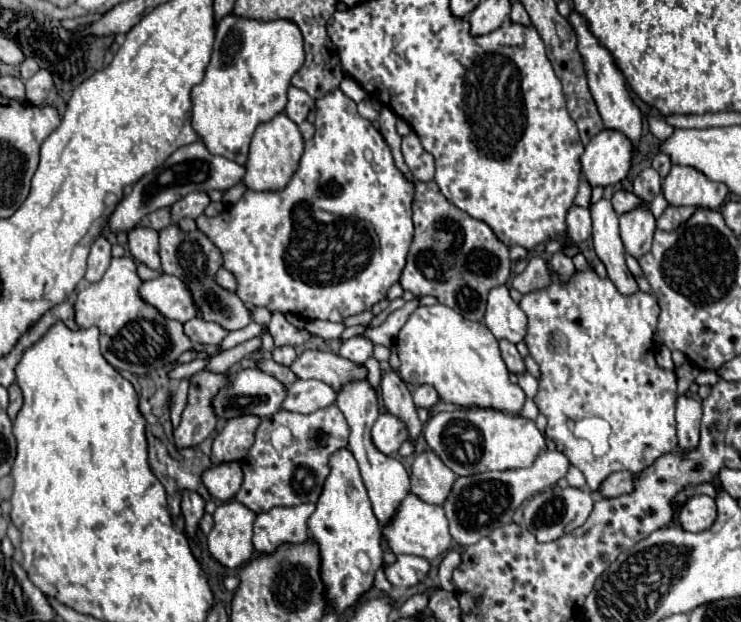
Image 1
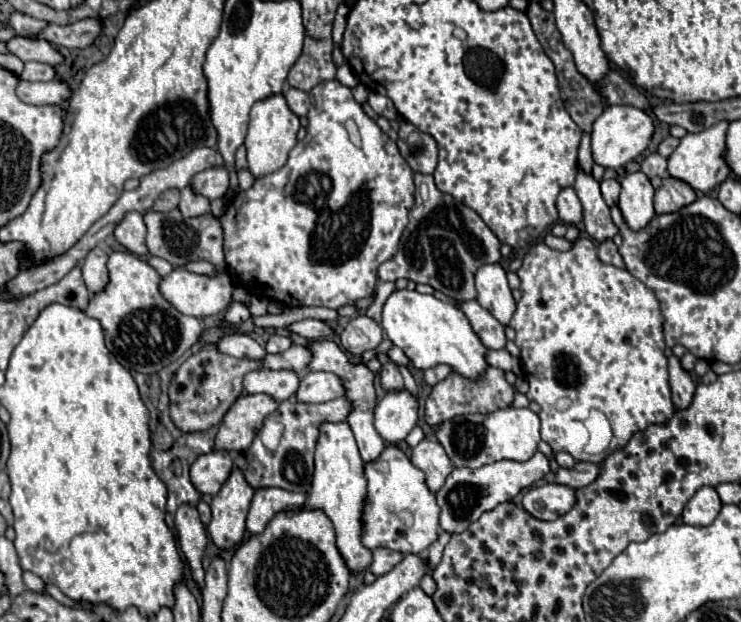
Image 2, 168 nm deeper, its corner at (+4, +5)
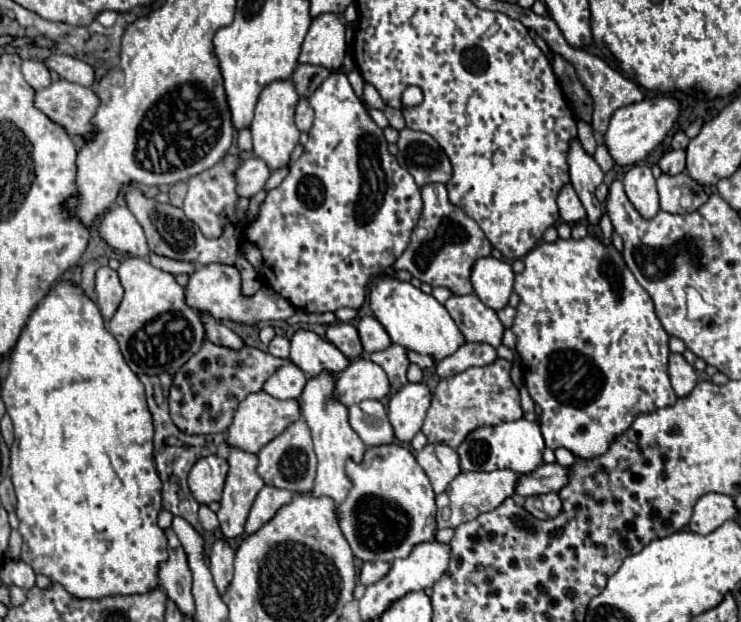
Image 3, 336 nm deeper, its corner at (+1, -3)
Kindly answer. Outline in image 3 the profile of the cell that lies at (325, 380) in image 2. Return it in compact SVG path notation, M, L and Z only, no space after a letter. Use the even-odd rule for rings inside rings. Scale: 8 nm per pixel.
M358 358L340 372L334 390L334 396L346 406L362 400L382 400L388 394L390 384L386 372L368 358Z

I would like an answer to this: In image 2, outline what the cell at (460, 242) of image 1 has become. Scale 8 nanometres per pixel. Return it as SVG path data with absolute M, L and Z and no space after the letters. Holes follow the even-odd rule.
M415 174L415 206L409 214L409 224L401 236L397 254L383 262L377 274L379 280L389 282L405 278L415 284L429 284L455 302L463 302L477 298L475 272L483 264L497 264L499 260L501 242L481 216L449 194L439 192L431 174ZM421 186L427 186L425 196L421 196ZM461 234L465 234L465 242Z

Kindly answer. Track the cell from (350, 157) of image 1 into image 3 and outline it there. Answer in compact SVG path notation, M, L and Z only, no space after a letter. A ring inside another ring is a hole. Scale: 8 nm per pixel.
M332 72L318 88L316 92L308 98L310 106L314 108L314 124L308 132L308 142L304 146L304 154L292 164L290 174L282 180L282 184L274 190L268 192L266 200L260 206L260 214L258 218L246 226L244 230L244 242L240 242L240 250L246 254L246 258L250 260L250 264L258 270L260 278L270 284L282 298L286 298L292 306L306 310L306 312L336 312L342 306L348 308L360 308L364 298L366 298L366 290L368 290L368 282L370 278L374 278L376 274L384 272L386 268L390 268L394 264L394 260L406 250L408 242L410 242L410 234L420 218L422 212L422 198L420 198L420 188L416 186L414 178L410 176L410 172L406 172L406 168L402 168L398 164L398 160L388 152L388 142L384 138L382 128L376 126L376 122L370 118L364 102L354 94L346 74L342 72Z

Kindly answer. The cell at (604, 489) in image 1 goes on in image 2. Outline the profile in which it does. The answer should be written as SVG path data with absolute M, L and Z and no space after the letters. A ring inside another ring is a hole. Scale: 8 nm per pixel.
M577 462L573 468L559 468L555 474L555 480L559 484L571 486L571 488L583 488L591 482L595 482L599 478L601 468L597 464L585 464L585 462Z

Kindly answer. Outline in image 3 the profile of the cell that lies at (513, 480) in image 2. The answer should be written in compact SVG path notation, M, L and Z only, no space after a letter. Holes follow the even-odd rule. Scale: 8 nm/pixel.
M494 470L494 472L460 472L450 486L446 488L446 492L436 496L436 528L458 528L462 522L474 520L478 514L482 512L490 512L494 508L498 508L506 496L514 494L514 486L516 480L520 478L520 474L512 472L512 470ZM466 512L476 512L476 514L466 514Z

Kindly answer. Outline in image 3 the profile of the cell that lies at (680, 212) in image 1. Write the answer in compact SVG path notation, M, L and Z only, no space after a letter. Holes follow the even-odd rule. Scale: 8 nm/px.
M686 172L678 176L662 174L658 178L658 194L660 194L660 208L670 214L694 212L708 200L704 186L692 180Z

